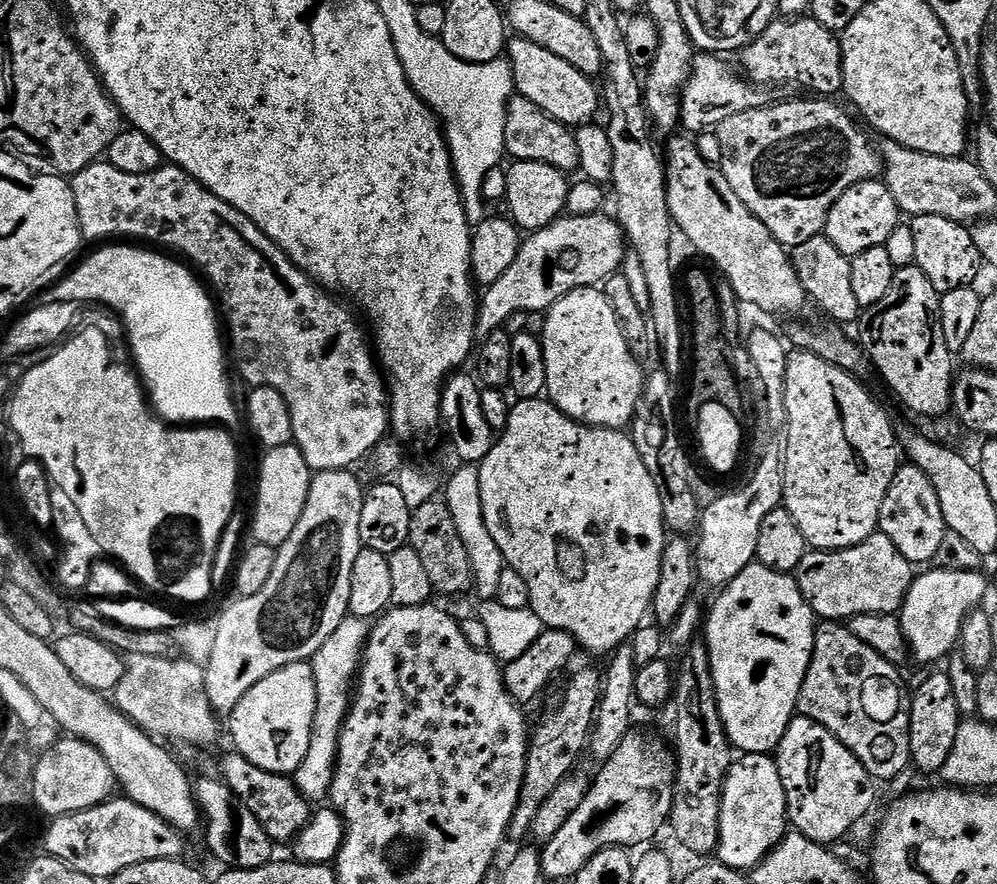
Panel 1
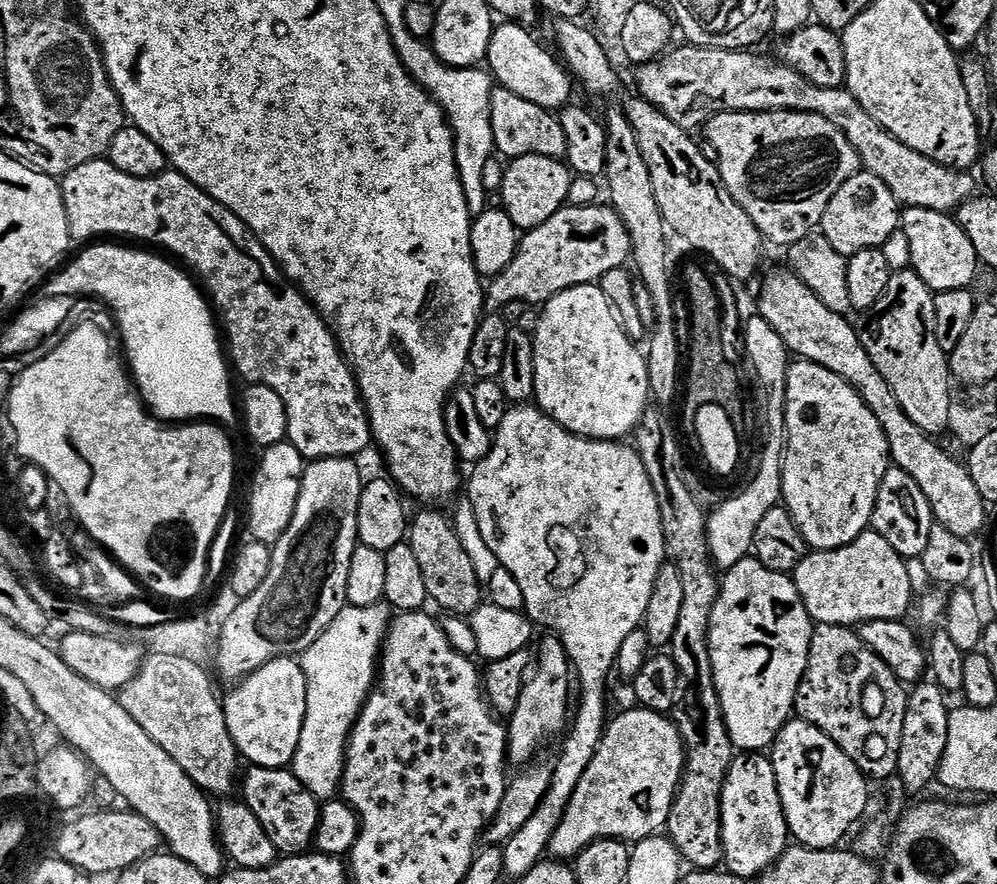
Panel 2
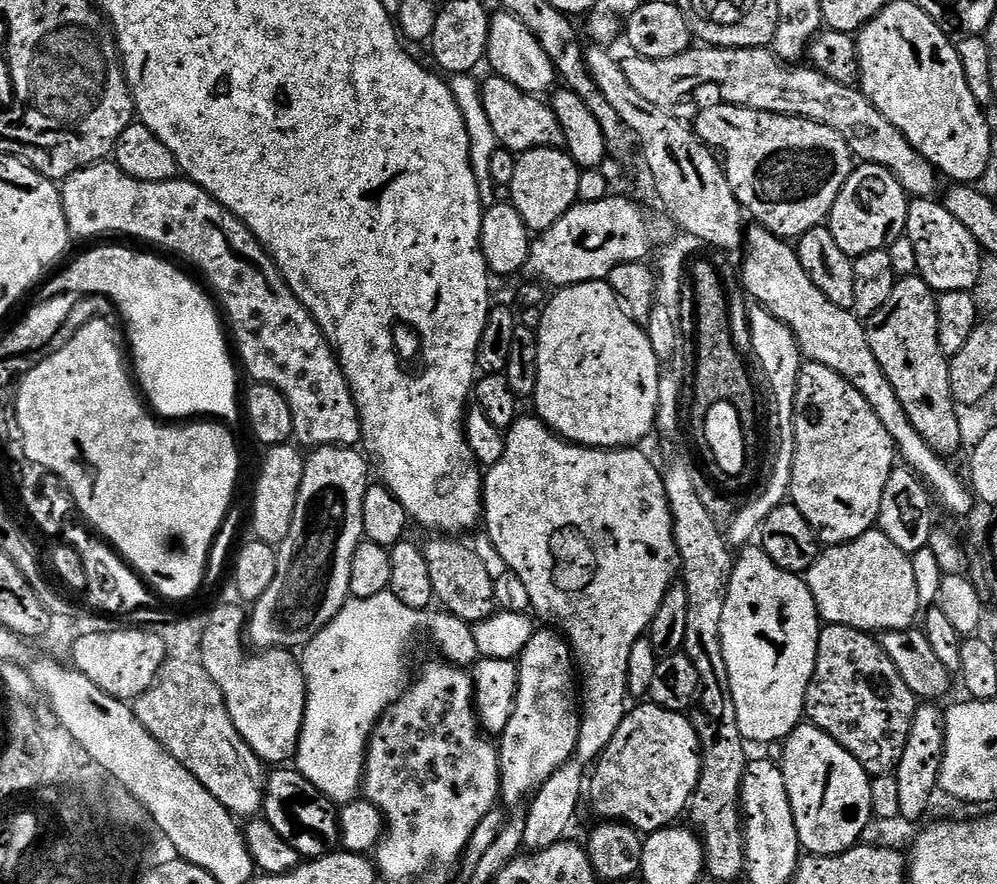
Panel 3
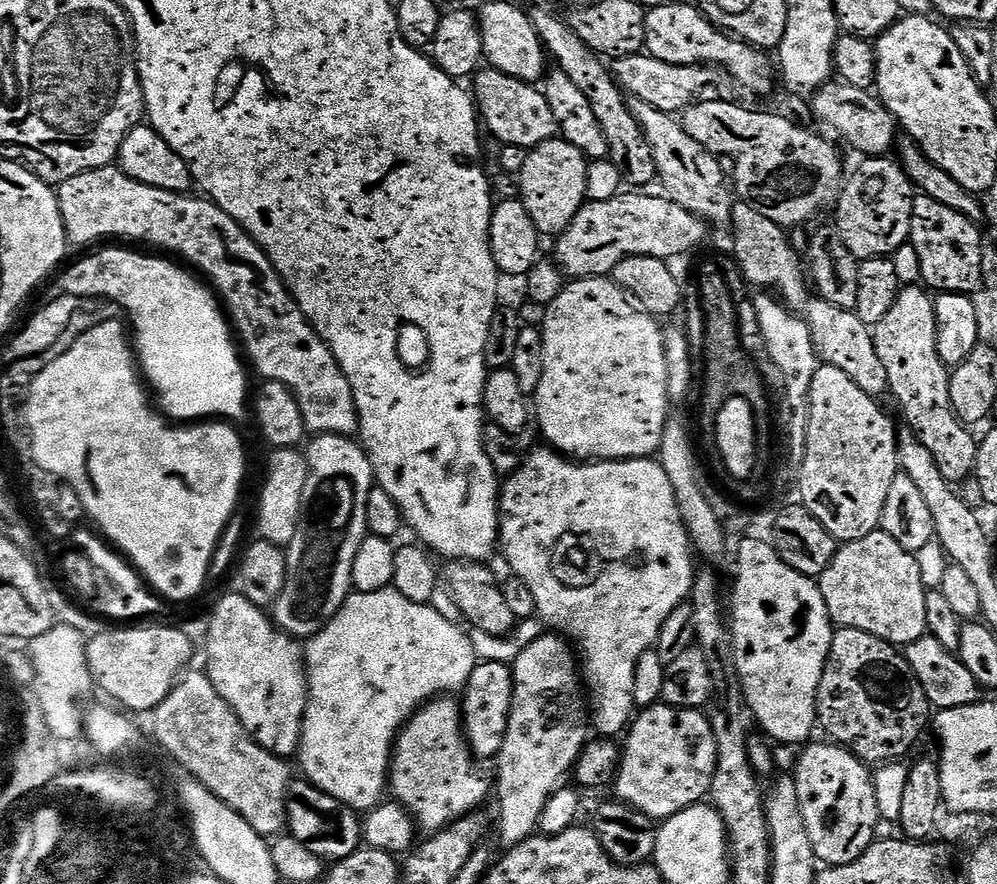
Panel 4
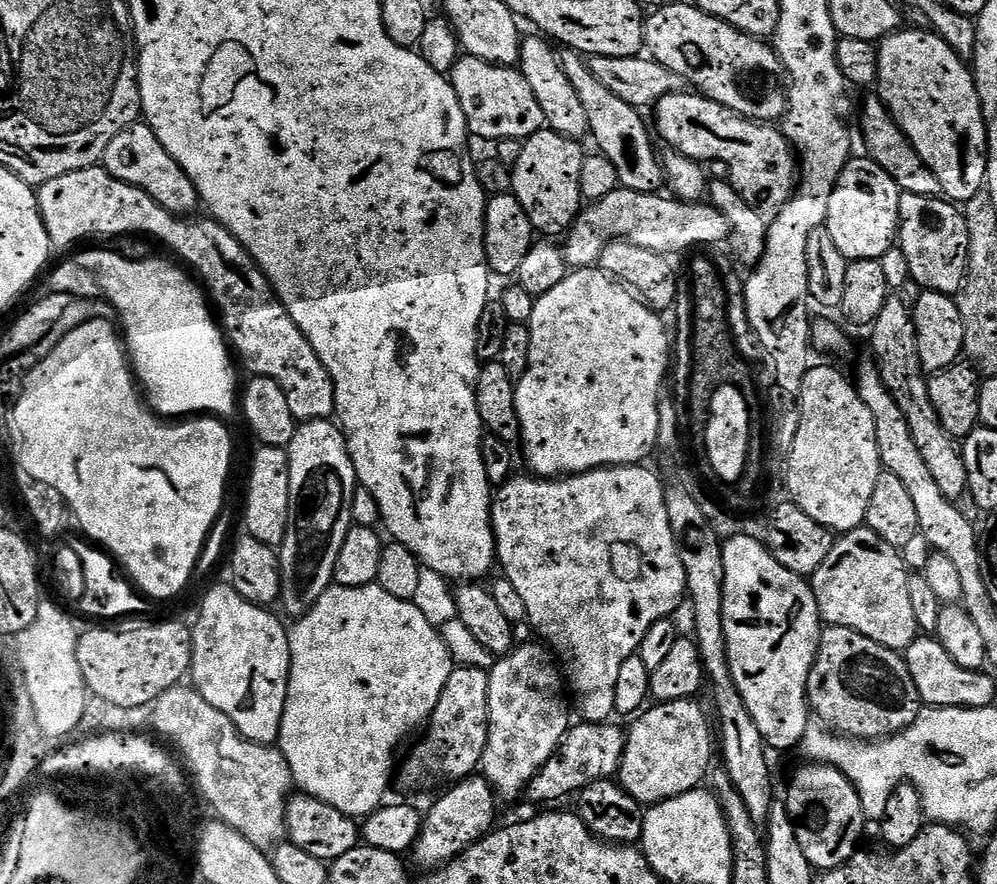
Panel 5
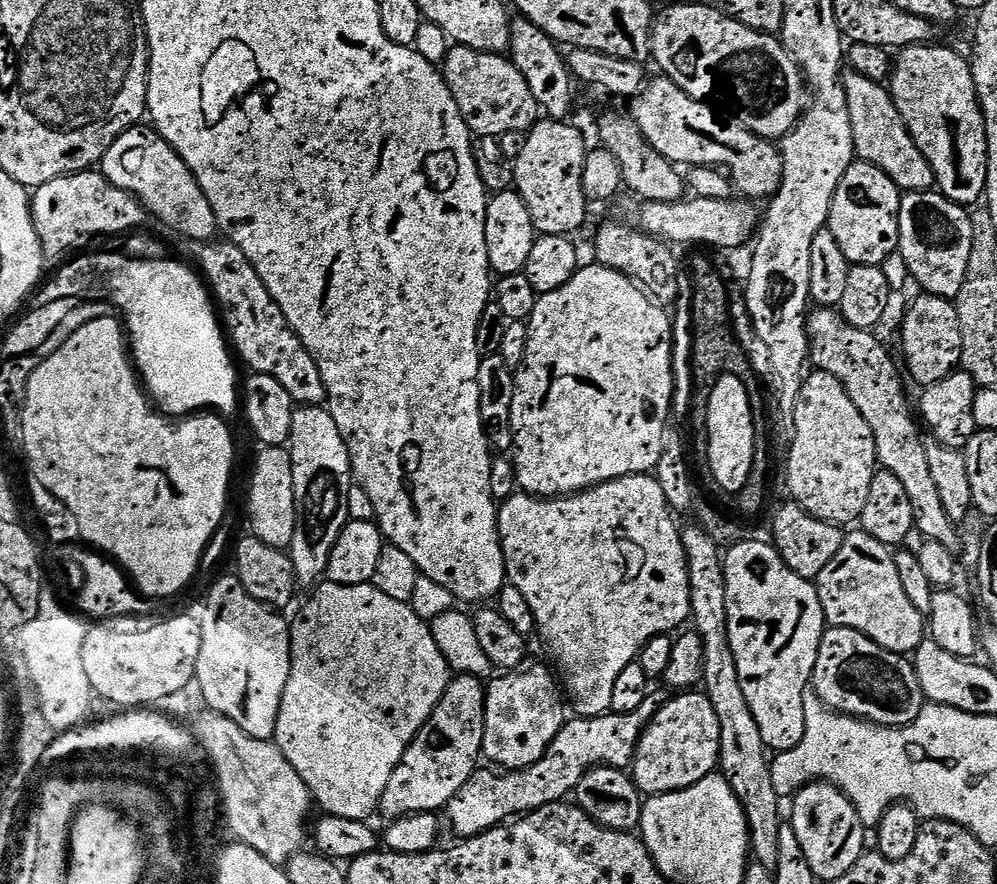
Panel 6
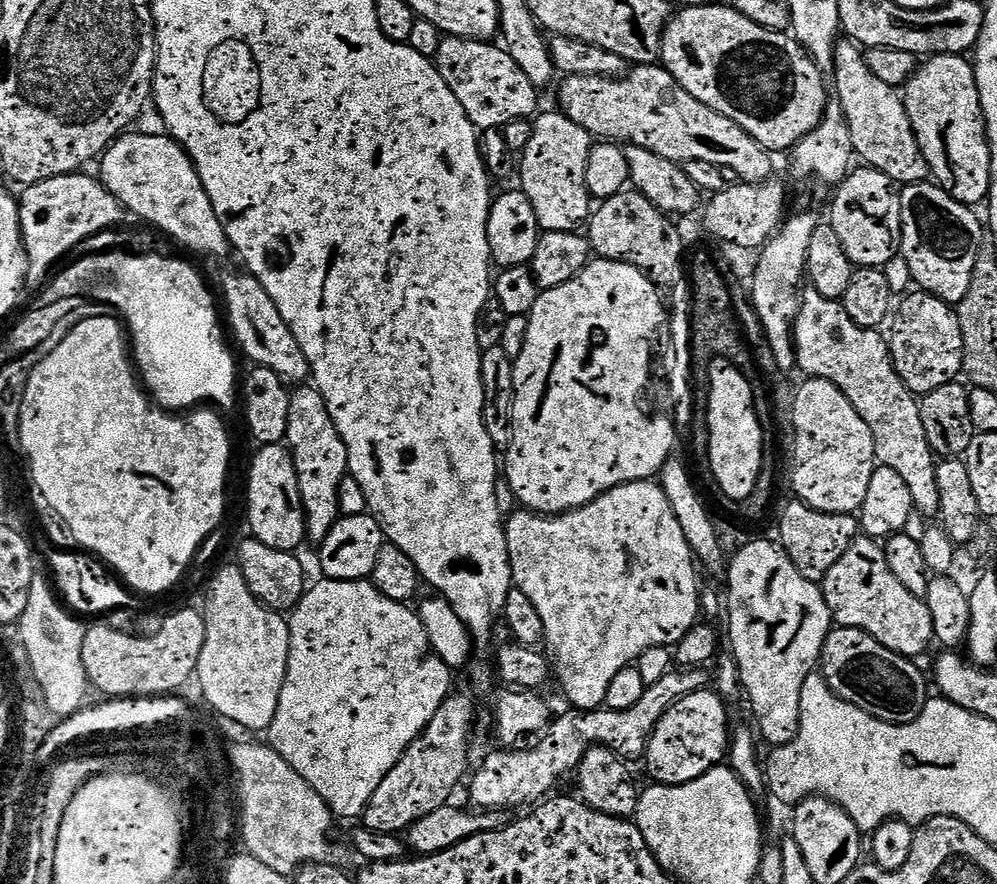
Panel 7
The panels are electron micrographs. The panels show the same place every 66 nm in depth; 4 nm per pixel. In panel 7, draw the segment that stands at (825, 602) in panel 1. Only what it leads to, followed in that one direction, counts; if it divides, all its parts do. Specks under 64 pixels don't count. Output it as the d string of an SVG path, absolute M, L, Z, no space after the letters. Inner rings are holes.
M856 539L824 575L822 587L832 619L839 627L862 630L891 652L909 658L920 658L928 647L933 646L930 610L921 597L910 594L910 590L894 578L884 549L875 539Z

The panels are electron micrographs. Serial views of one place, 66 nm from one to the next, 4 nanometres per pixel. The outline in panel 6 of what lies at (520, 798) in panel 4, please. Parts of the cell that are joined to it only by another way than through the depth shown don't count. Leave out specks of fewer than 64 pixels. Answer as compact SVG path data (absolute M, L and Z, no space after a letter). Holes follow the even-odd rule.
M528 666L523 670L505 671L487 685L484 695L483 755L489 765L500 770L529 768L546 754L554 738L558 738L566 723L566 696L563 691L556 692L558 680L553 676L544 668Z

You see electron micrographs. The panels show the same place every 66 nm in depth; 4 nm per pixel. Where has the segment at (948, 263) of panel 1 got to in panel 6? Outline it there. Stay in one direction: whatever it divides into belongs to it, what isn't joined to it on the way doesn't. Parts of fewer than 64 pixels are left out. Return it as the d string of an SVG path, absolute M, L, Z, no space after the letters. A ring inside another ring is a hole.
M939 191L904 192L900 197L900 246L899 259L904 259L912 276L921 284L929 296L955 298L962 290L964 279L970 266L970 254L976 241L976 228L972 224L969 209L963 204L956 204Z

